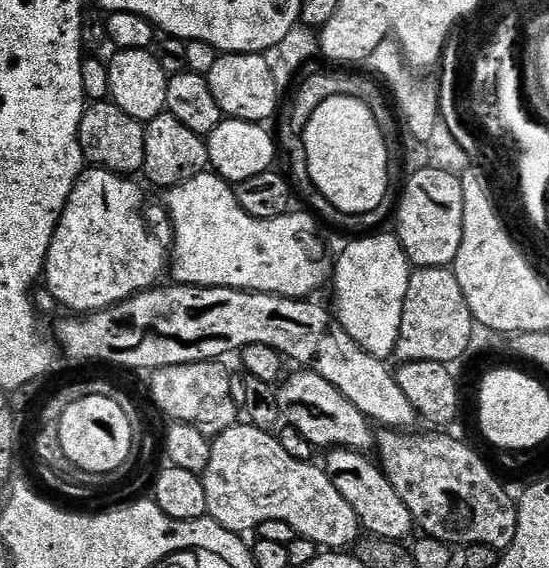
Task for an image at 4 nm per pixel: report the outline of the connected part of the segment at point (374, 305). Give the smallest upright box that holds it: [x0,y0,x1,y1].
[333,230,413,362]

